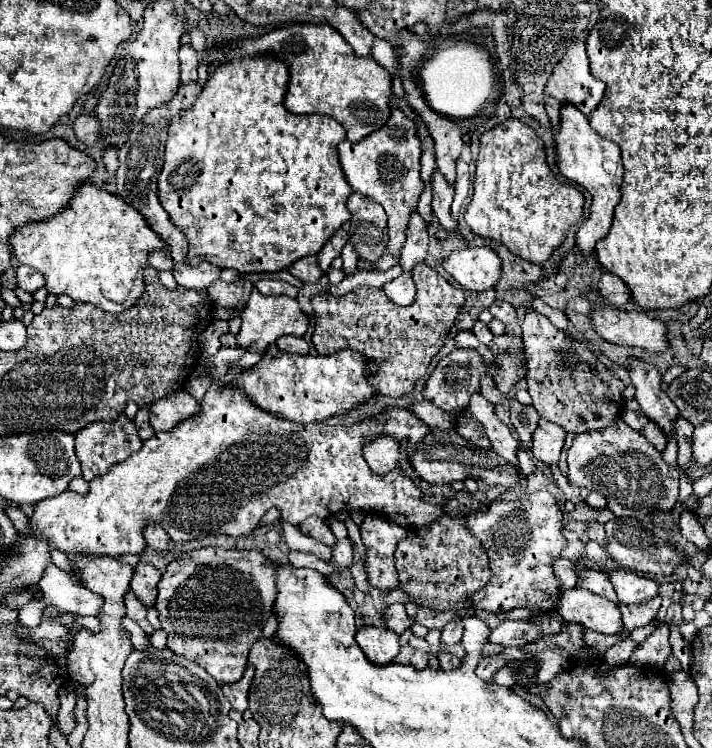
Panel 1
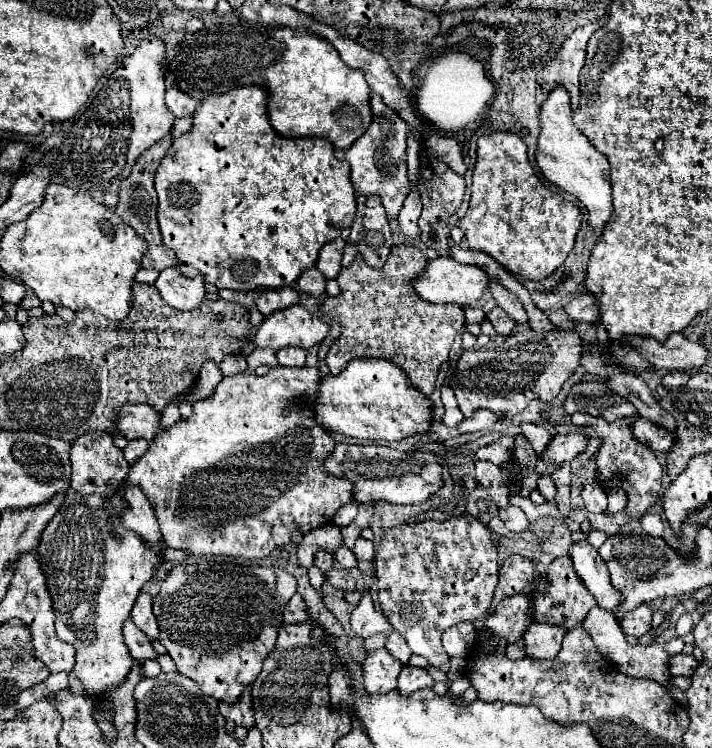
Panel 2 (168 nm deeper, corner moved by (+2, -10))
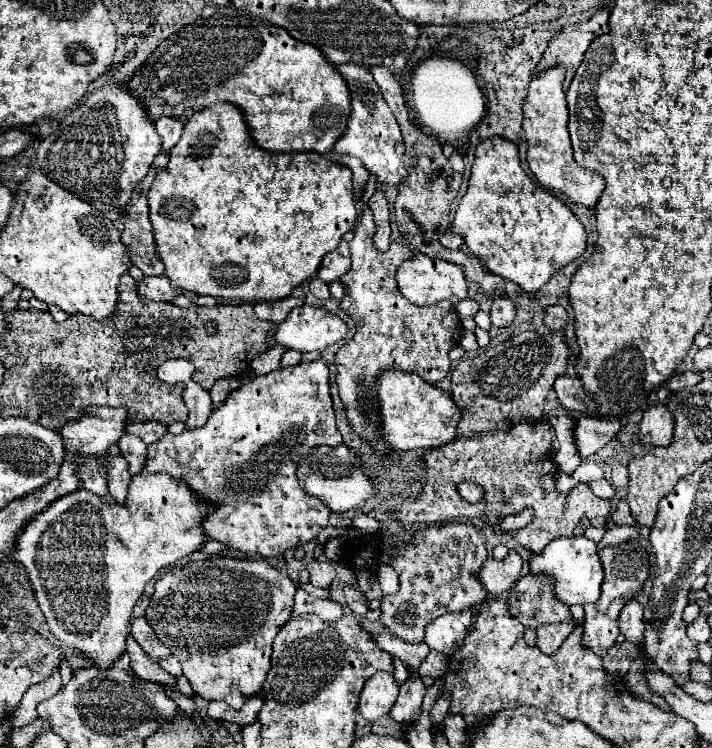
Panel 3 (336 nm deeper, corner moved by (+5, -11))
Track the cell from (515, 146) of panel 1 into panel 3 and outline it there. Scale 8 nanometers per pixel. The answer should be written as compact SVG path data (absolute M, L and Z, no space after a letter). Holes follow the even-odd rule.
M491 137L477 145L475 151L475 163L471 167L471 179L467 193L459 201L453 229L455 235L461 235L471 249L475 257L479 257L485 267L491 273L497 273L513 283L517 283L521 289L535 293L545 285L553 273L557 273L561 267L569 265L573 259L577 259L585 251L585 229L573 215L573 211L557 199L553 193L541 187L521 169L519 151L517 145L503 139L503 137Z

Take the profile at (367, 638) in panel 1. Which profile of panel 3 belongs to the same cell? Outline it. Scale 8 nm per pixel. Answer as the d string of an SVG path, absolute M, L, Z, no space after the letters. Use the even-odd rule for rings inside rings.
M377 671L363 685L359 697L359 711L367 721L379 719L381 715L391 711L393 703L397 701L397 695L399 695L399 685L395 677L389 671Z

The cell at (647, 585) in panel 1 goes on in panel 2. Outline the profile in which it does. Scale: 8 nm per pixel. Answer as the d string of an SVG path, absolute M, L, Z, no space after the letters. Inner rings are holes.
M578 540L568 550L574 570L580 576L582 584L588 588L588 592L594 596L596 604L608 612L612 612L620 600L622 594L610 584L610 574L606 568L606 562L600 558L598 550L592 548L586 540Z

